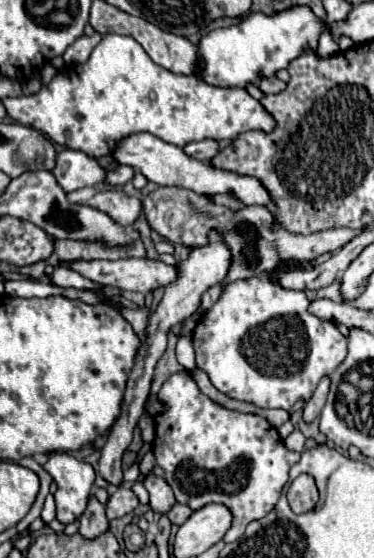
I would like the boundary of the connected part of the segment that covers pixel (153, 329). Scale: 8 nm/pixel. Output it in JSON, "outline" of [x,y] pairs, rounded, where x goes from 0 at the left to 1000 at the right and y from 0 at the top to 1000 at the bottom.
{"outline":[[[572,428],[572,435],[561,435],[561,443],[529,443],[508,450],[508,461],[487,471],[476,471],[476,507],[460,507],[455,514],[439,518],[439,532],[417,550],[417,561],[401,568],[401,579],[390,586],[390,608],[380,608],[380,618],[369,625],[369,640],[364,651],[342,672],[342,686],[337,686],[337,704],[332,704],[332,719],[326,719],[326,733],[321,744],[305,758],[305,765],[289,776],[289,790],[273,801],[273,819],[267,819],[267,851],[299,866],[299,869],[321,869],[326,866],[326,815],[342,805],[342,797],[353,794],[353,780],[358,780],[358,765],[385,737],[396,704],[401,704],[401,683],[406,683],[406,668],[412,658],[422,651],[422,643],[433,640],[439,625],[444,625],[444,600],[455,593],[455,586],[465,579],[487,579],[497,575],[513,561],[524,561],[524,554],[535,550],[535,532],[540,525],[578,511],[583,504],[594,504],[594,493],[604,493],[604,478],[615,475],[615,450],[604,450],[604,443],[594,443],[594,435],[583,435],[583,428]]]}

